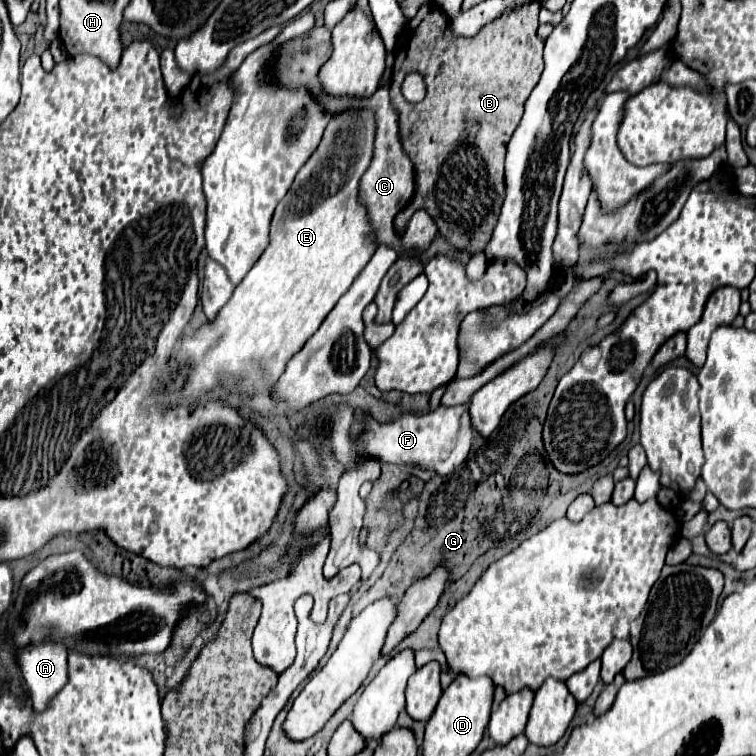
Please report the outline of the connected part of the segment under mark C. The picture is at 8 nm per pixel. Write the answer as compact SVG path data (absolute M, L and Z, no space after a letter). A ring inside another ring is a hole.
M387 68L379 82L379 86L382 87L379 87L373 96L367 98L369 108L375 110L375 116L377 116L377 136L375 136L373 162L365 172L365 176L361 178L361 188L359 188L361 200L367 206L369 220L373 222L379 244L391 244L391 224L393 224L393 218L397 216L397 210L401 210L401 200L405 208L405 204L409 204L409 200L413 198L413 164L401 148L397 112L389 104L389 82L391 82L391 70Z

